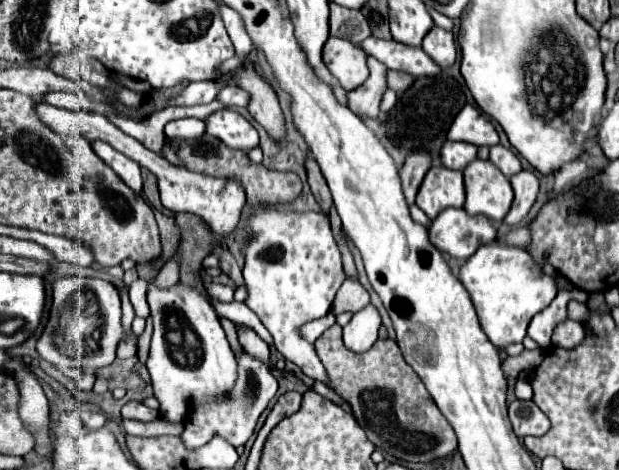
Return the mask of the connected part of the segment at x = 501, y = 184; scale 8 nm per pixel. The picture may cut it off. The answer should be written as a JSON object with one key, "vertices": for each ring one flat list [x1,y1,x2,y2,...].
{"vertices":[[475,159,465,175,465,211,469,215,487,215,489,219,501,223,507,211,511,209,513,189,509,179,491,163]]}

